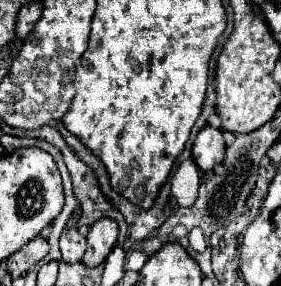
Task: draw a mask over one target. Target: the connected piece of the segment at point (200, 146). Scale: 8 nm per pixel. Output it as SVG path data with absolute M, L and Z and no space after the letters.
M205 127L199 131L193 145L193 161L201 171L213 171L225 159L225 141L223 133L213 127Z

